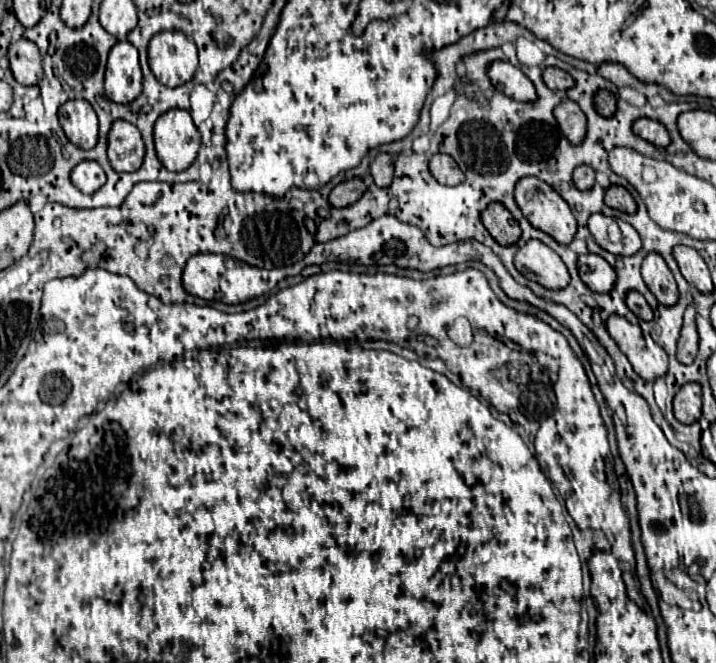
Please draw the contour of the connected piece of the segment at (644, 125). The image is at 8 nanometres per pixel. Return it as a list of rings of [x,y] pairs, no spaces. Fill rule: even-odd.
[[[642,117],[642,119],[638,119],[634,123],[632,129],[634,129],[634,133],[638,137],[642,137],[644,141],[648,141],[648,143],[652,143],[656,147],[668,147],[670,145],[670,135],[668,135],[666,127],[662,123],[658,123],[658,121]]]

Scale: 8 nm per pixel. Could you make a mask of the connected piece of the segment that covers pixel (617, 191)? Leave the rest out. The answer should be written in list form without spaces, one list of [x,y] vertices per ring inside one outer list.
[[[612,185],[612,187],[606,191],[604,203],[606,203],[608,207],[618,209],[618,211],[624,211],[624,213],[634,213],[634,211],[636,211],[636,201],[632,199],[632,195],[630,195],[624,187],[618,187],[618,185]]]

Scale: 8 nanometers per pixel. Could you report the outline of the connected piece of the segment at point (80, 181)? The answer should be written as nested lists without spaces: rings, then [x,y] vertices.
[[[82,161],[72,171],[72,183],[82,193],[94,193],[106,183],[106,173],[96,161]]]

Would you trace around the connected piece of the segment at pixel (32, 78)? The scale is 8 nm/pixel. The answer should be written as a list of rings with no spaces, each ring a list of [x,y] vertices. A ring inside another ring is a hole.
[[[18,39],[10,47],[10,69],[22,85],[36,85],[42,79],[42,59],[38,47],[28,39]]]

